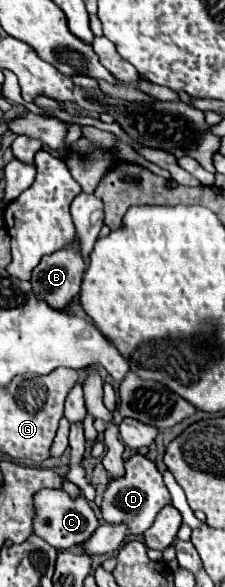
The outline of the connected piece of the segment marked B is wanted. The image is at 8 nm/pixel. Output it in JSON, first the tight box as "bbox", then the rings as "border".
{"bbox":[32,244,86,310],"border":[[[78,244],[44,256],[36,270],[32,270],[32,290],[34,294],[48,302],[52,308],[64,310],[76,292],[80,292],[82,272],[86,264],[80,256]]]}

